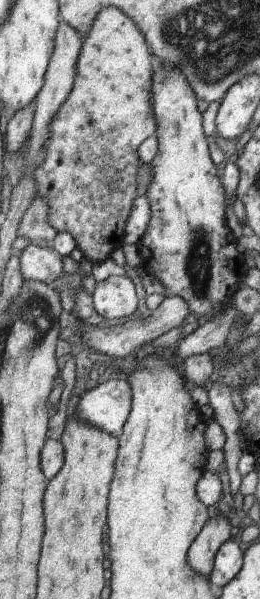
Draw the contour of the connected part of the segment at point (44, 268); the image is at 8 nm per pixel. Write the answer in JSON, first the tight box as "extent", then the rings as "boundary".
{"extent":[20,243,63,284],"boundary":[[[36,243],[27,245],[20,259],[24,279],[44,284],[53,282],[63,273],[61,257],[52,247],[41,248]]]}

